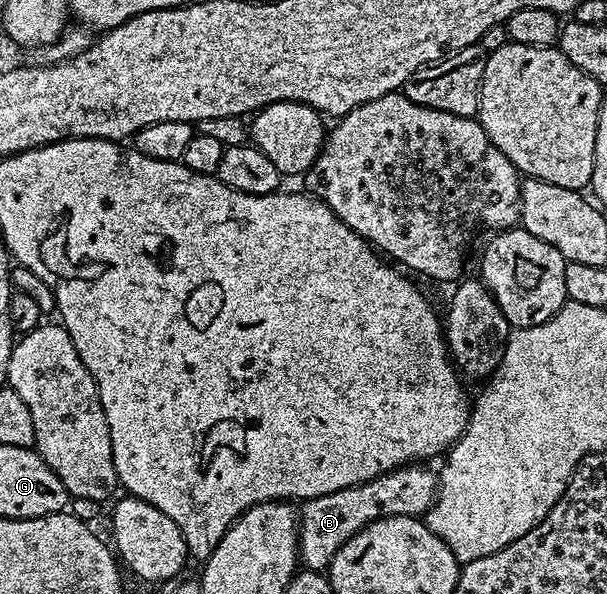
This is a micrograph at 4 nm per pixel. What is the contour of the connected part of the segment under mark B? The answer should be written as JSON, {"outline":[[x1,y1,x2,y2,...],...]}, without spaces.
{"outline":[[428,465,401,466,358,486,302,501,299,506,299,558,304,569,328,571,335,552,339,552,339,548,343,548,351,536,375,520,387,516,415,518,426,514,437,498,439,478,425,466]]}

